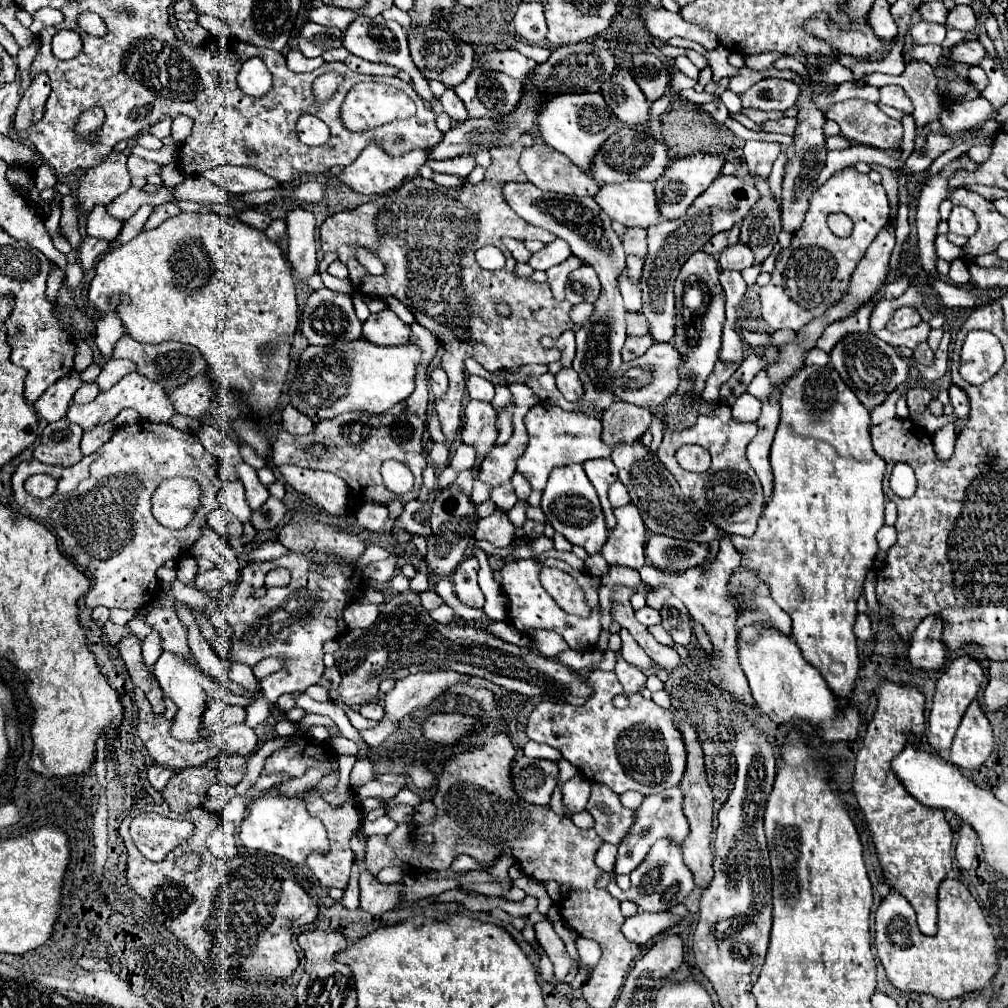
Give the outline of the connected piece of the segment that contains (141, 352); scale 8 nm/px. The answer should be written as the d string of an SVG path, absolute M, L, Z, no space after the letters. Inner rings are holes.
M123 334L121 340L115 346L115 354L113 358L125 358L137 364L137 372L141 376L147 376L149 380L155 380L157 384L163 384L163 390L167 394L171 394L175 388L183 386L187 380L191 380L197 374L205 374L207 372L207 364L201 358L199 350L195 346L189 344L181 344L181 342L161 342L161 344L141 344L135 342L131 336Z

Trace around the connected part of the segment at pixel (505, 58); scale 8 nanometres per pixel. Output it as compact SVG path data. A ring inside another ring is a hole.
M517 50L485 52L481 56L479 64L483 64L483 68L493 68L495 72L503 72L503 74L509 74L509 76L519 78L519 80L523 80L525 74L529 74L529 70L533 70L537 66L537 62L529 60L527 56L519 54Z

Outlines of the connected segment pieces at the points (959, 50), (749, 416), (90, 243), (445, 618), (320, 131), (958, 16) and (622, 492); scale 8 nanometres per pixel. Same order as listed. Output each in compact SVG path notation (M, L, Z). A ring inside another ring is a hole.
M963 40L963 42L959 42L957 46L951 48L949 60L951 62L965 62L965 64L973 64L975 66L975 64L979 64L983 60L985 54L987 52L985 52L981 42L977 42L977 40Z
M741 394L735 402L735 406L731 408L731 414L735 416L735 420L739 422L757 422L761 412L761 400L757 400L751 394Z
M85 236L77 254L79 254L79 264L83 268L93 268L95 266L95 260L101 256L101 254L107 254L109 252L109 242L107 240L101 240L101 238L93 238L93 236Z
M441 606L437 610L431 610L431 618L435 622L439 622L439 624L453 624L455 614L453 614L453 610L449 606Z
M303 114L297 120L297 136L307 146L321 146L329 140L329 128L325 122L321 122L317 116Z
M955 6L955 8L949 12L949 24L951 24L953 28L959 28L959 30L969 30L969 28L963 24L963 20L969 18L971 12L973 12L971 6Z
M619 480L613 482L611 488L609 488L609 502L613 504L613 508L619 508L619 506L625 506L625 504L631 502L629 494L627 494L627 488Z

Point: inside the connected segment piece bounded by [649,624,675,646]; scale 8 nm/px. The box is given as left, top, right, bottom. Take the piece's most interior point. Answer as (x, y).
(661, 635)

